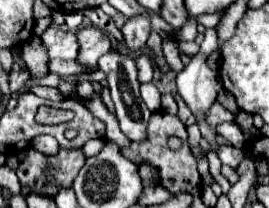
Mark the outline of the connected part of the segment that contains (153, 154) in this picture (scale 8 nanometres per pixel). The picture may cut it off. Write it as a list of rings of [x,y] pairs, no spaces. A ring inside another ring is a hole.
[[[166,112],[152,113],[148,122],[146,140],[144,142],[132,142],[122,152],[136,166],[140,166],[140,164],[146,162],[152,168],[156,168],[158,170],[158,176],[160,176],[160,186],[166,188],[168,192],[200,192],[198,188],[192,188],[190,190],[190,182],[200,182],[200,174],[198,174],[196,158],[192,156],[190,146],[188,146],[186,126],[180,122],[178,116],[172,116],[172,114],[166,114]],[[172,136],[176,136],[176,138],[182,140],[182,146],[178,150],[170,150],[170,146],[168,146],[168,138],[172,138]]]

